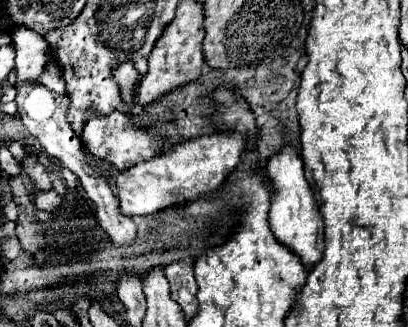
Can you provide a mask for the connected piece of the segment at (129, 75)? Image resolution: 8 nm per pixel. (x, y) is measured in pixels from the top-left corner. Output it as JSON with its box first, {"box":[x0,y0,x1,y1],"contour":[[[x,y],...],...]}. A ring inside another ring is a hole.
{"box":[117,62,137,102],"contour":[[[125,62],[125,64],[121,64],[121,68],[117,68],[117,82],[121,84],[125,100],[133,102],[135,100],[135,88],[137,88],[137,72],[135,72],[133,64]]]}

